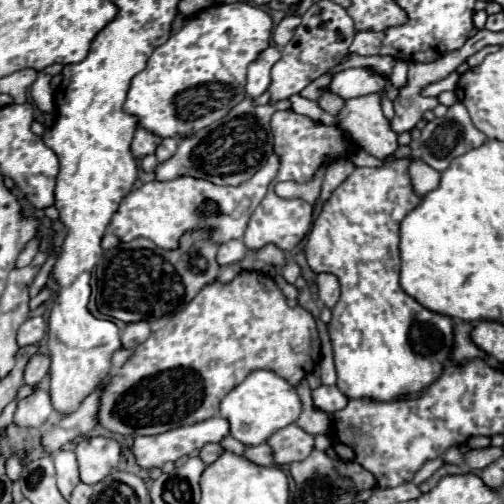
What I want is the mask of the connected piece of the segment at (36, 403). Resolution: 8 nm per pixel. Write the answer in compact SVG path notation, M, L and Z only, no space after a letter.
M34 389L34 393L26 399L20 399L16 403L16 411L14 411L14 423L18 427L40 427L48 421L48 417L52 415L52 403L50 403L50 395L48 391L42 389Z

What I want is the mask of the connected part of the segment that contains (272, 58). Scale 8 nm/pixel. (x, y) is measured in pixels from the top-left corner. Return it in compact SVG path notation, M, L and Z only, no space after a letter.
M268 47L266 51L262 51L262 55L258 55L258 59L254 63L250 63L248 67L248 83L246 83L246 95L256 99L260 97L268 85L270 85L270 69L274 67L274 63L280 59L280 51L278 47Z

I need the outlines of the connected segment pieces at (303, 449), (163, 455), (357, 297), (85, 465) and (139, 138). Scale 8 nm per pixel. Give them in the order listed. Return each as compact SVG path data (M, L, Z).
M292 423L276 431L268 439L268 445L272 447L276 465L284 465L292 461L304 461L314 449L314 437L304 429L300 429L296 423Z
M212 417L202 423L190 425L190 427L176 427L174 431L166 431L162 435L154 437L136 437L132 451L140 467L150 469L150 467L162 467L166 461L178 461L184 455L190 455L196 449L202 449L206 443L220 443L224 437L230 435L230 425L222 417Z
M396 159L396 161L386 161L384 167L374 169L374 167L356 167L352 171L352 175L334 191L334 195L324 203L322 213L318 215L318 219L312 225L312 231L308 235L308 243L306 243L306 259L312 271L322 273L322 271L330 271L334 275L338 275L340 279L340 301L334 305L332 309L332 321L328 325L328 333L330 333L330 341L332 341L332 349L334 349L334 365L336 365L336 387L348 397L348 399L374 399L374 401L396 401L396 399L418 399L442 373L444 363L448 361L450 353L452 353L452 345L454 345L454 325L452 319L448 315L436 313L426 309L424 305L420 305L414 297L406 295L404 289L400 287L400 255L398 255L398 227L402 223L402 219L414 209L414 203L418 203L418 195L412 191L410 185L410 177L408 177L408 159Z
M90 437L82 439L74 453L80 465L80 479L92 485L102 481L112 469L118 467L120 445L108 437Z
M138 127L138 129L136 129L136 135L134 135L134 139L132 139L130 151L132 151L134 157L142 159L142 157L146 157L146 155L152 155L152 153L156 151L156 147L158 147L160 141L162 141L162 139L160 139L158 135L148 133L146 129Z

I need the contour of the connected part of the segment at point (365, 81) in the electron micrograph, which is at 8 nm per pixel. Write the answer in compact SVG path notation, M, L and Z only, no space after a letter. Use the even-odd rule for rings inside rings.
M348 69L340 71L332 77L332 93L342 99L362 97L374 91L382 91L386 79L382 75L374 75L368 69Z

